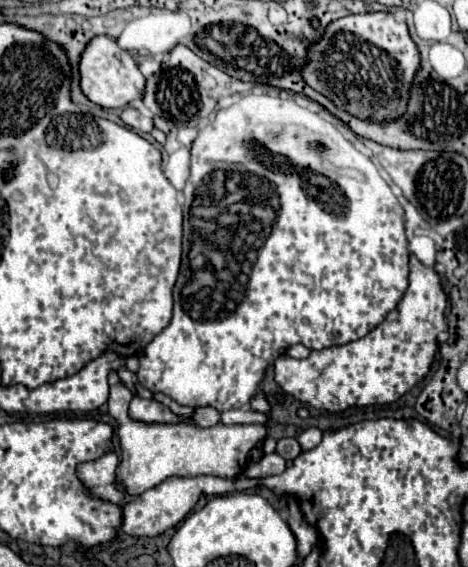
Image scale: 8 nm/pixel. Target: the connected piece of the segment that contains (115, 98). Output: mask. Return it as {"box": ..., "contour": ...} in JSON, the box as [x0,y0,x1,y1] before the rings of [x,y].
{"box":[79,36,145,108],"contour":[[[95,36],[85,46],[85,50],[81,52],[81,60],[79,60],[79,76],[81,76],[79,84],[81,84],[83,94],[93,104],[103,106],[103,108],[123,108],[131,100],[143,96],[143,86],[145,86],[143,74],[139,72],[131,54],[121,50],[117,42],[109,36]]]}

